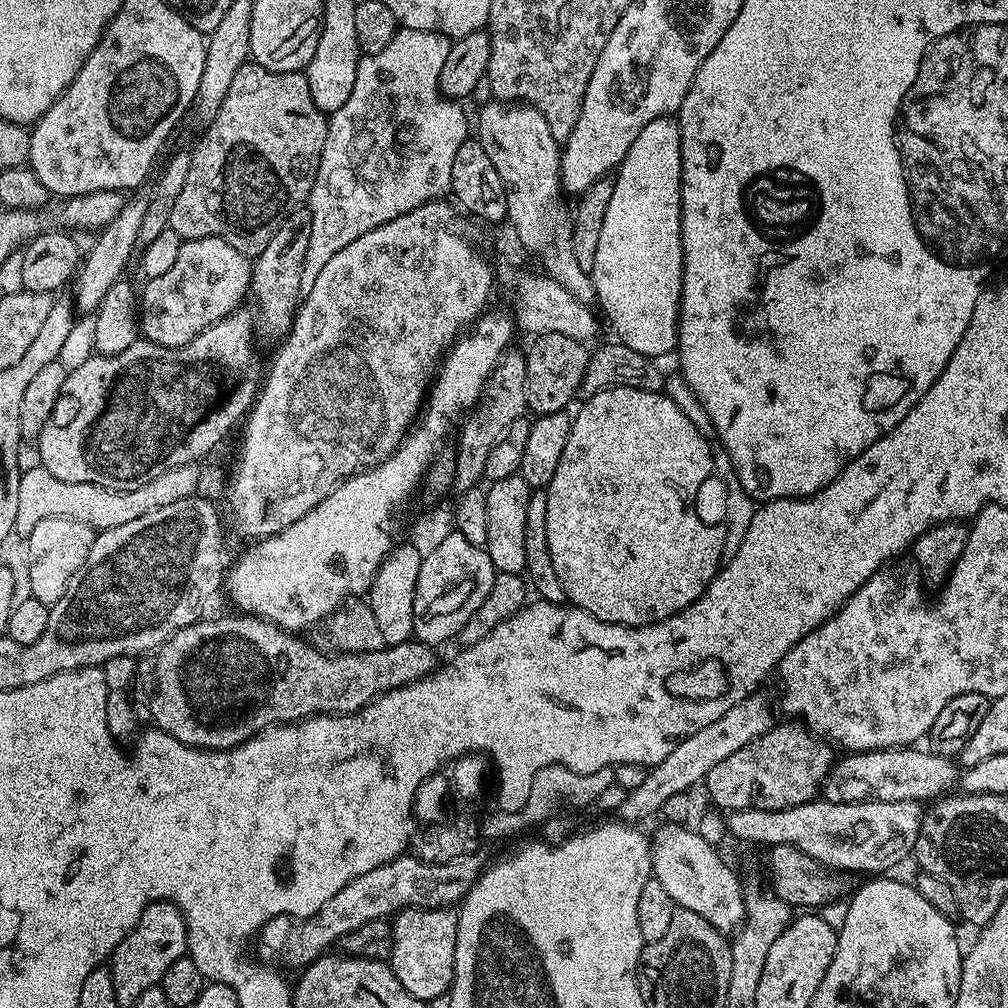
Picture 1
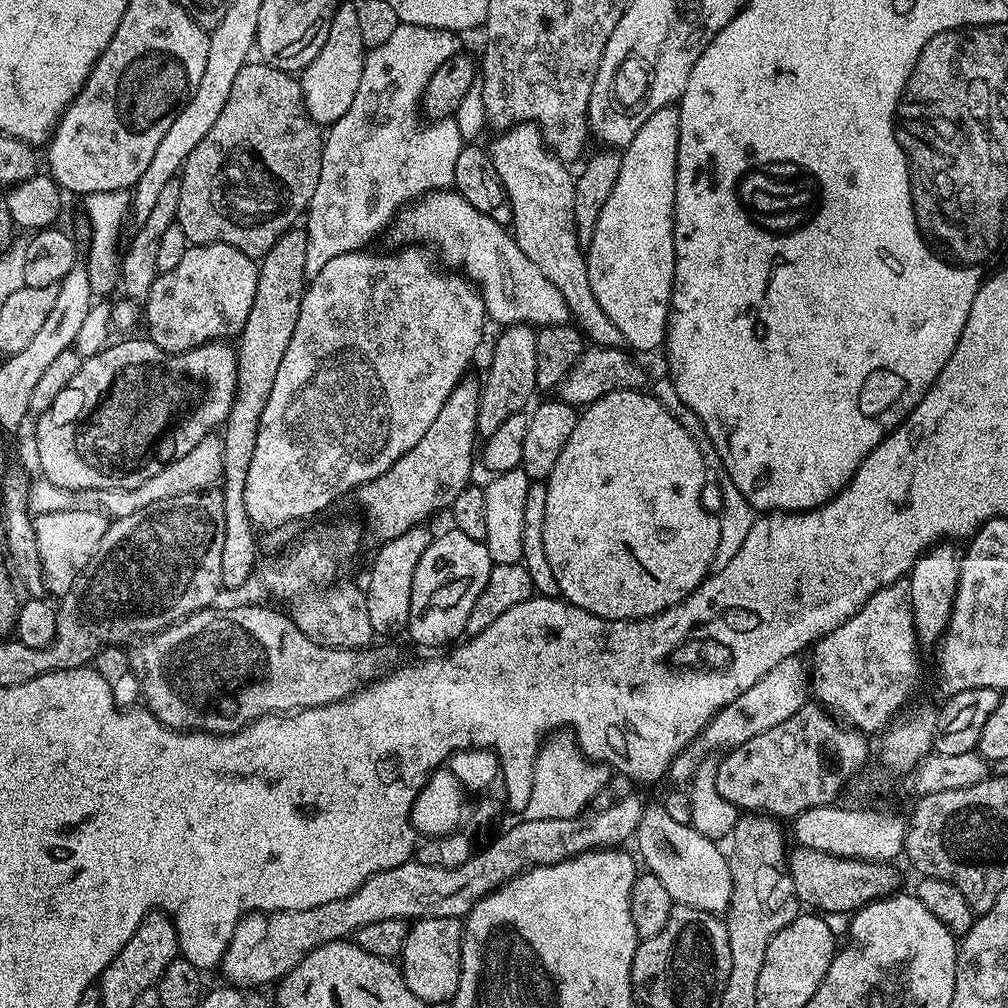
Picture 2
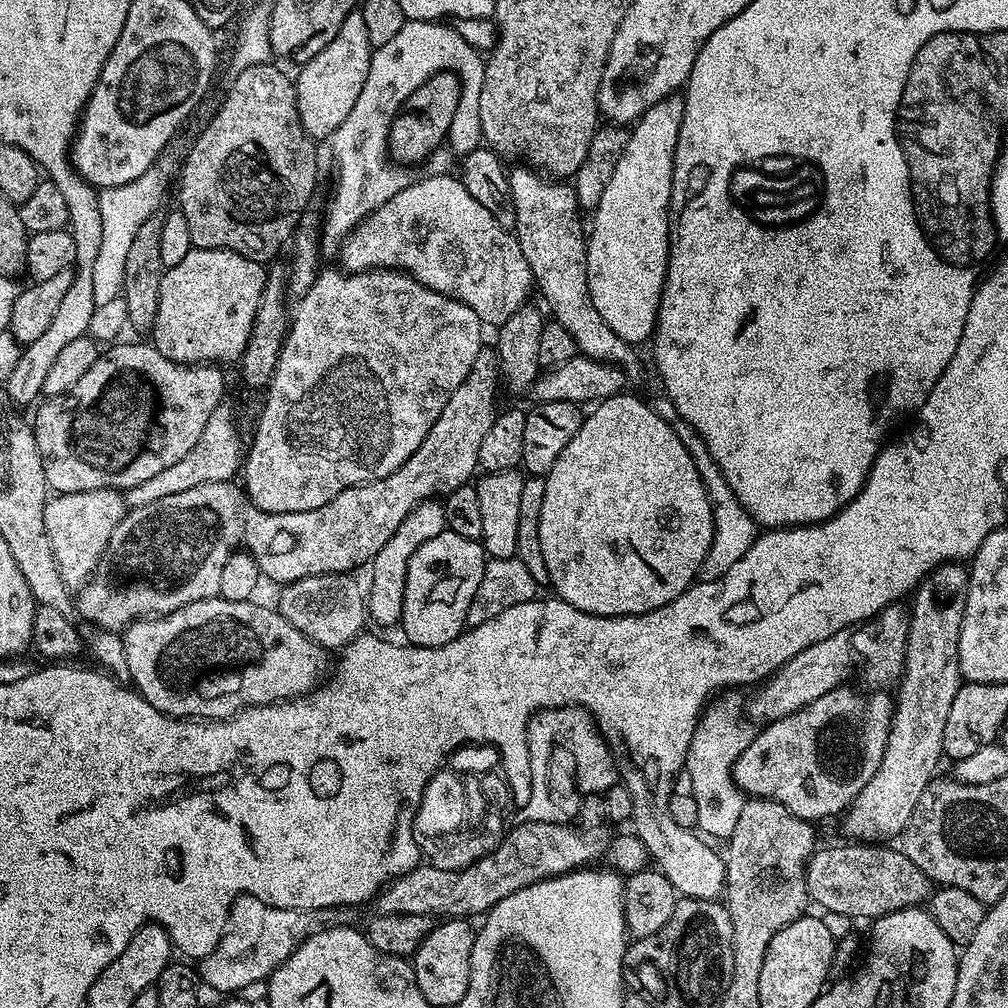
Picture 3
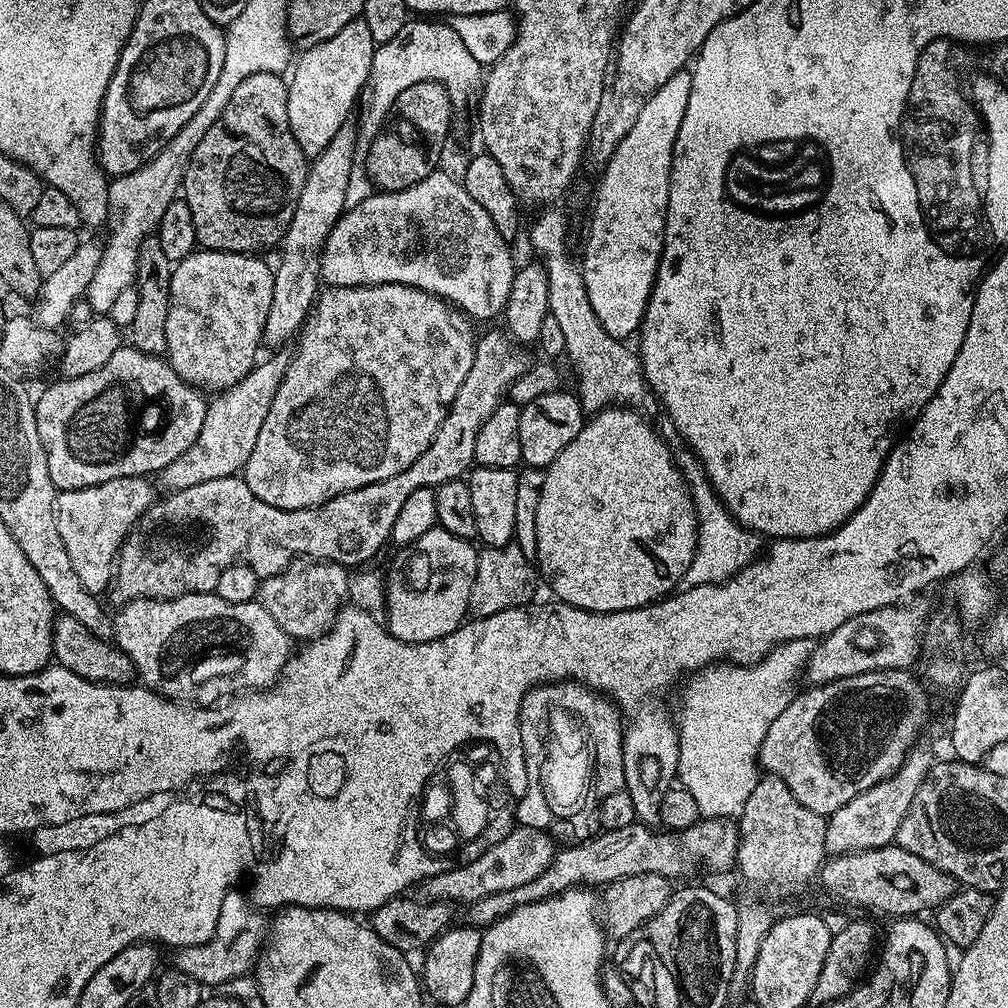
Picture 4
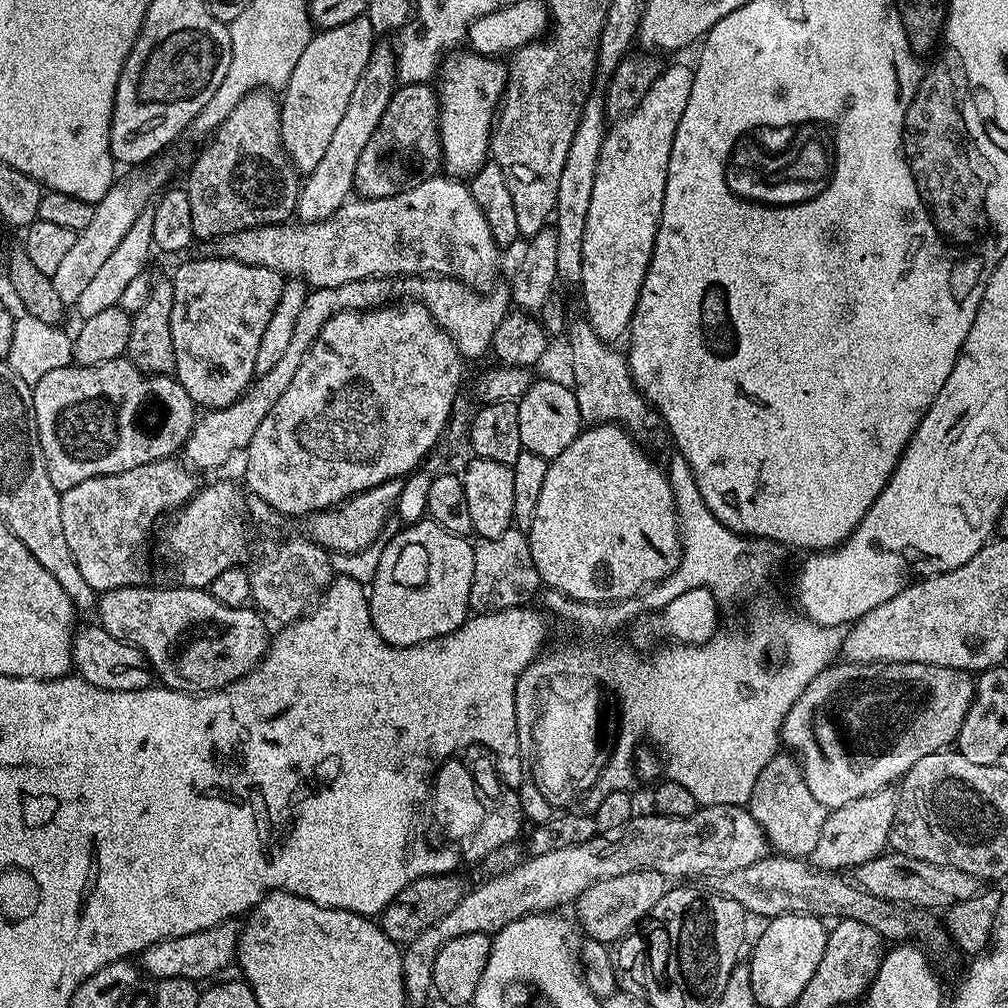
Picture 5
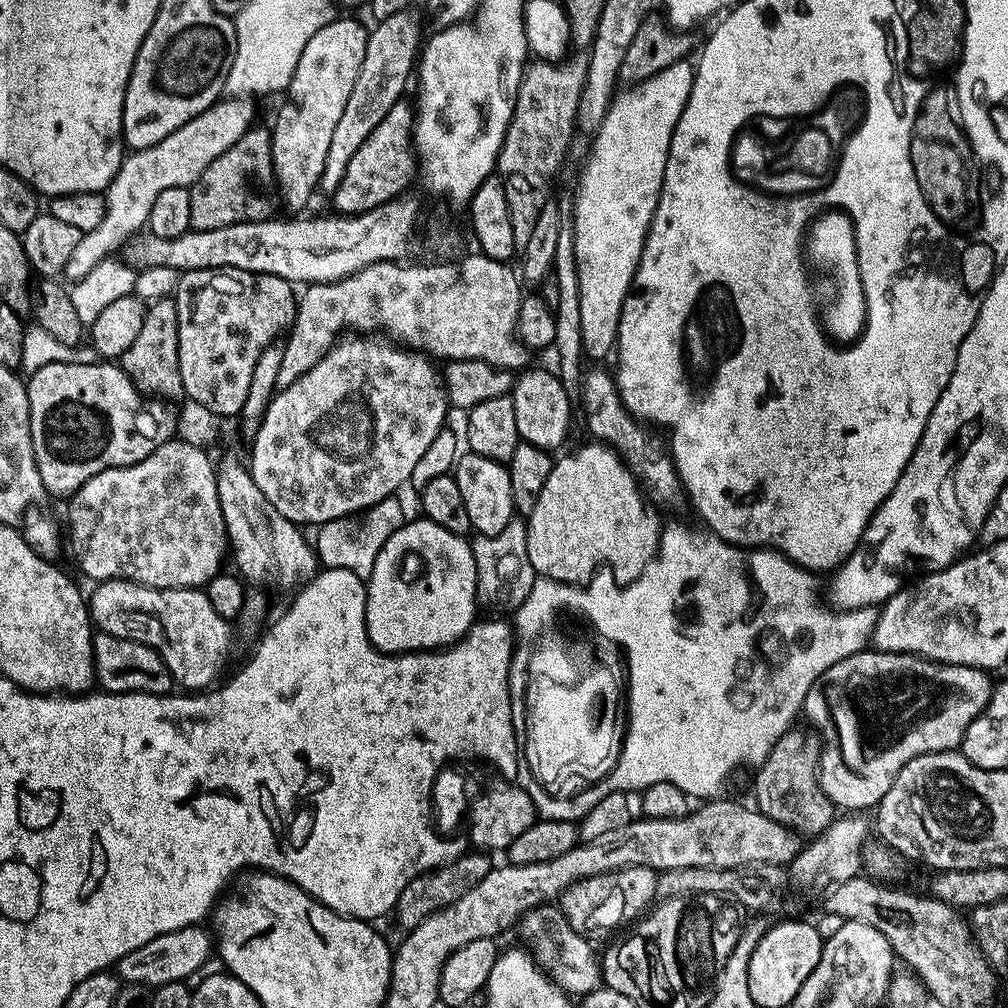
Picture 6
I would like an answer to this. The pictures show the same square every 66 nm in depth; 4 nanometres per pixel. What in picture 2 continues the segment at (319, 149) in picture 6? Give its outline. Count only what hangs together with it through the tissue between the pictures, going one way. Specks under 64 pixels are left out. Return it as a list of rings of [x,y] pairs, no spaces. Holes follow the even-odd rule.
[[[342,2],[336,7],[336,13],[330,22],[330,34],[326,34],[322,50],[318,50],[318,54],[298,76],[304,105],[315,124],[330,126],[338,122],[338,118],[342,118],[346,110],[350,110],[354,94],[358,94],[358,82],[362,82],[365,55],[356,4]]]

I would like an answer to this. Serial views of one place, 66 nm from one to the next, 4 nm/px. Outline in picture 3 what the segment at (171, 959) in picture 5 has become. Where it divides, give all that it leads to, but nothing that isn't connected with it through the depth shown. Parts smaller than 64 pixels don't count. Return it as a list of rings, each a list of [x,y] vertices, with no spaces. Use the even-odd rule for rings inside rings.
[[[258,896],[236,897],[228,910],[228,921],[212,953],[199,961],[200,979],[216,992],[240,994],[251,984],[267,981],[279,964],[308,936],[325,926],[348,926],[353,923],[353,909],[348,906],[317,906],[315,908],[285,908],[262,902]]]

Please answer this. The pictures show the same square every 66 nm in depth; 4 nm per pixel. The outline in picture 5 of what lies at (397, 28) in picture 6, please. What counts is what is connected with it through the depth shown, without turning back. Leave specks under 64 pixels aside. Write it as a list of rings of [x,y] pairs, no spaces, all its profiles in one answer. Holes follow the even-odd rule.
[[[378,42],[373,45],[370,60],[362,78],[354,86],[354,94],[350,94],[350,103],[346,105],[342,119],[324,156],[318,166],[303,177],[300,186],[300,197],[296,200],[295,215],[305,224],[316,224],[320,220],[330,218],[338,209],[348,203],[353,195],[354,169],[358,166],[358,157],[366,142],[370,142],[370,134],[378,130],[378,122],[382,122],[382,114],[386,114],[386,106],[396,89],[396,54],[391,43]]]

